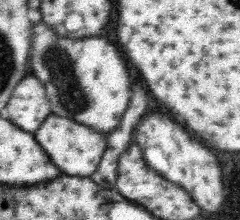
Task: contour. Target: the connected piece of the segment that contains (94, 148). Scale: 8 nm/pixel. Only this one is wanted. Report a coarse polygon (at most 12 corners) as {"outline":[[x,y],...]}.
{"outline":[[49,115],[35,133],[68,176],[98,168],[108,134]]}

